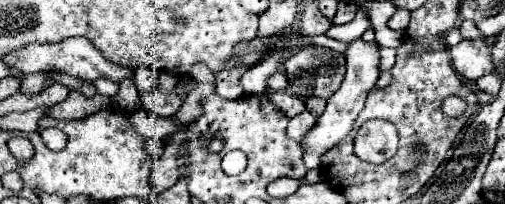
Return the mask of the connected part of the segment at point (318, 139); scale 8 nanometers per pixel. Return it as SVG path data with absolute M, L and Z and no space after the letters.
M356 38L346 44L346 76L338 92L326 100L326 108L322 116L318 116L316 126L306 134L304 138L304 164L306 168L318 168L320 156L336 146L346 132L350 132L354 120L358 118L360 110L364 108L368 92L376 86L380 76L380 46L376 42L364 42L362 38Z

